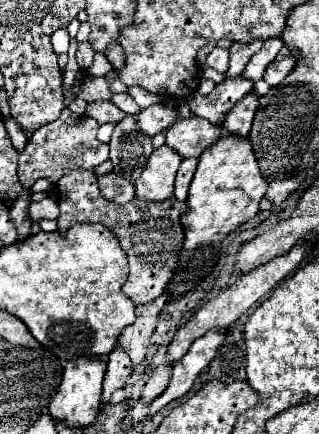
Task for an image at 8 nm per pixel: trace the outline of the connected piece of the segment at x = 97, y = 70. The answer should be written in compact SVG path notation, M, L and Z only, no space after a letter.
M95 54L95 62L93 62L93 66L87 70L87 74L89 74L89 76L105 76L105 74L111 72L111 70L113 70L111 62L109 62L103 54Z

